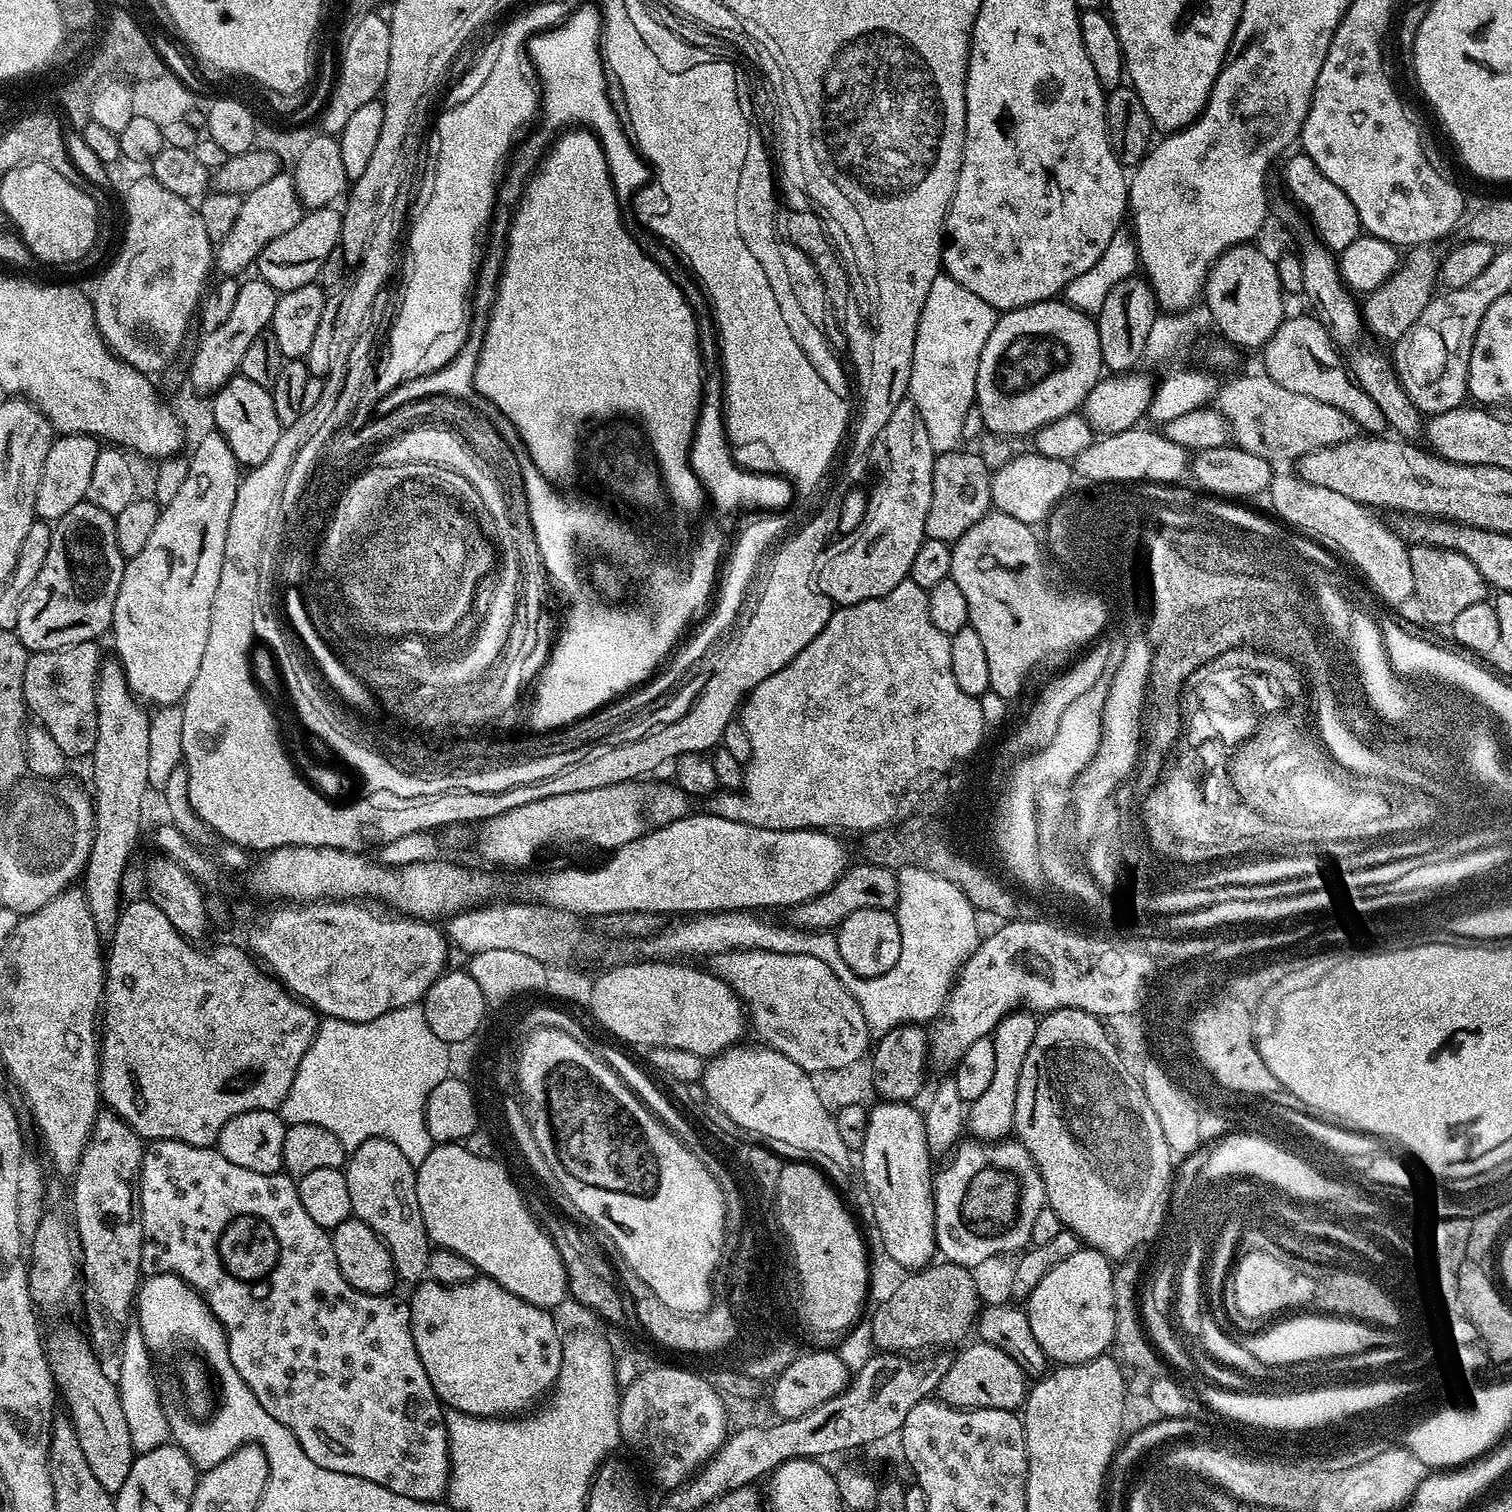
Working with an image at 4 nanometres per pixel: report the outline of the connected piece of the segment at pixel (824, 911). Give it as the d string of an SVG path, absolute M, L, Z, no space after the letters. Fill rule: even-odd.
M867 862L853 863L843 876L834 882L830 890L818 894L813 900L802 902L791 909L791 927L802 928L806 932L835 930L854 910L892 910L898 902L898 882L896 872Z

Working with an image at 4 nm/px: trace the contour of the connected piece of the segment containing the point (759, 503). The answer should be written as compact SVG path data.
M707 298L695 301L694 311L696 314L696 333L700 339L700 358L702 361L702 403L700 405L700 415L696 421L696 436L692 440L692 469L700 480L700 485L704 488L704 495L716 507L716 512L720 516L732 516L735 512L741 514L751 513L753 510L760 512L779 513L787 509L786 506L794 500L794 489L790 481L783 476L775 474L765 474L763 472L749 472L740 467L733 449L728 443L728 434L724 430L724 414L722 411L722 393L724 381L722 379L722 357L720 345L718 343L718 333L716 331L716 317L712 314L712 302Z

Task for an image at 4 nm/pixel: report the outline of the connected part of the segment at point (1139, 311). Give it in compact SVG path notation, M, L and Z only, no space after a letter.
M1143 275L1126 277L1114 286L1114 290L1110 290L1110 294L1106 294L1106 302L1102 302L1102 310L1095 313L1094 319L1100 339L1100 363L1109 373L1131 372L1139 365L1136 363L1140 359L1145 359L1146 338L1157 315L1156 295Z

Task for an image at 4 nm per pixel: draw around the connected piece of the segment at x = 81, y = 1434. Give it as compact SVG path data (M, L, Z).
M68 1328L65 1332L56 1332L52 1337L47 1337L46 1351L48 1353L48 1365L52 1371L52 1381L56 1383L62 1404L66 1409L66 1415L71 1420L74 1430L78 1434L78 1442L86 1454L86 1462L90 1462L90 1471L94 1478L98 1478L99 1484L106 1491L115 1493L122 1490L126 1482L126 1474L130 1474L130 1466L134 1459L134 1445L130 1442L130 1429L126 1426L126 1414L122 1414L122 1402L120 1401L120 1390L115 1379L112 1380L104 1373L100 1365L101 1357L92 1346L83 1331L76 1328Z

